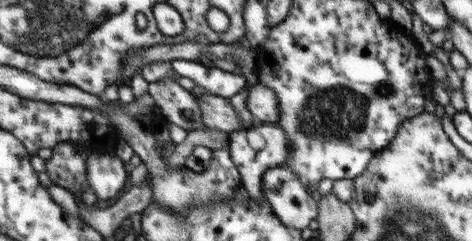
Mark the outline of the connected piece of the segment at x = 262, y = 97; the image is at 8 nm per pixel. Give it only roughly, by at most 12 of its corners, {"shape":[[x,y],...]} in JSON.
{"shape":[[252,82],[249,112],[258,124],[277,124],[279,105],[272,88]]}

